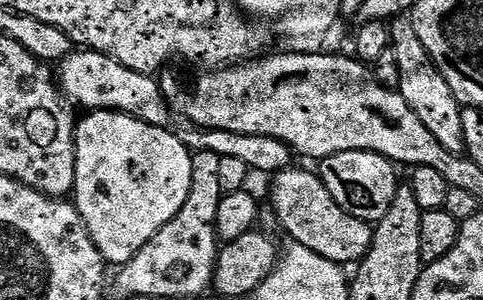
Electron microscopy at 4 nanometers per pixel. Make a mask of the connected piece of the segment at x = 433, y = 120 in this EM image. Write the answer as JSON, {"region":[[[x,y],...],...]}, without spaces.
{"region":[[[409,17],[393,20],[390,23],[390,46],[400,65],[400,85],[396,88],[398,94],[408,101],[408,109],[420,117],[422,124],[448,149],[448,153],[462,155],[466,150],[464,141],[464,110],[458,98],[452,93],[448,81],[440,73],[437,65],[430,60],[428,49],[424,49],[420,37],[416,37],[414,22]]]}

